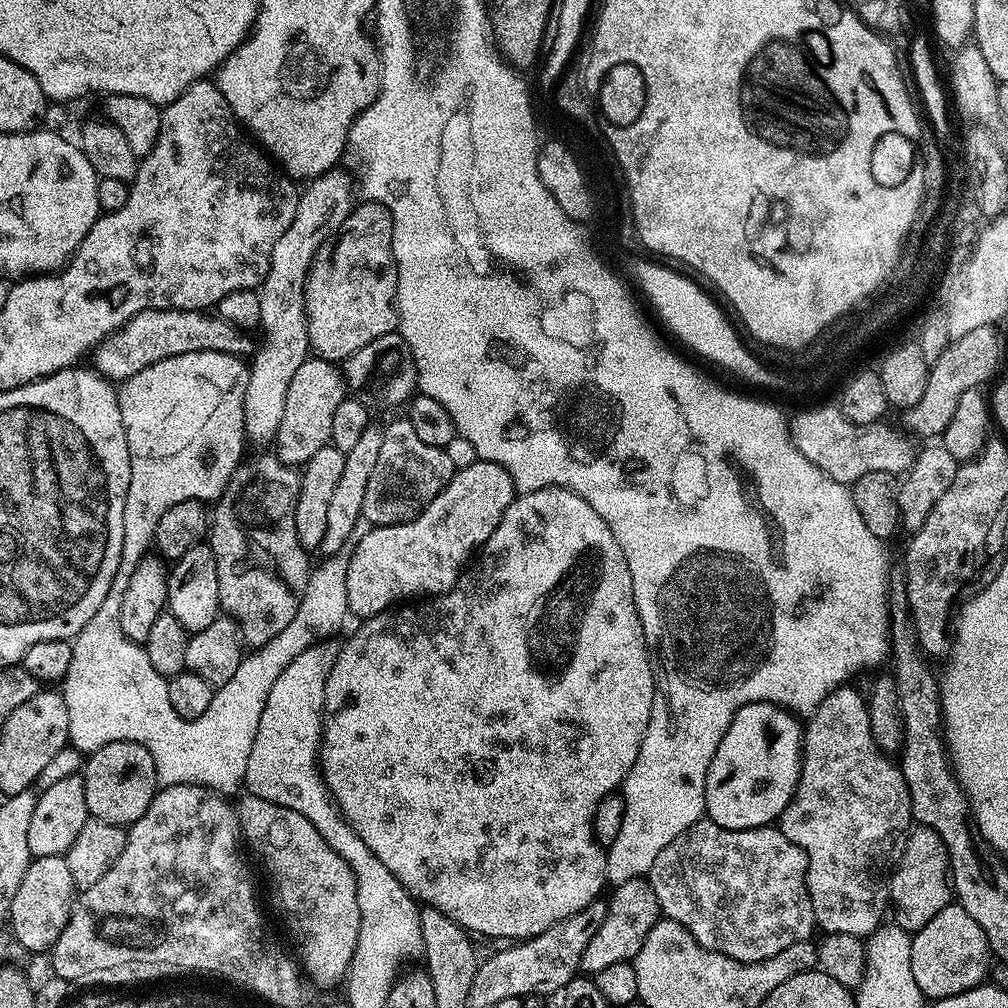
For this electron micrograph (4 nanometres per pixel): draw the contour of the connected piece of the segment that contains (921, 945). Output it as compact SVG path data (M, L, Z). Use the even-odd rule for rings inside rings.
M953 902L938 910L926 926L922 926L912 936L912 949L910 950L910 970L914 970L914 982L918 982L918 990L929 1001L945 1000L951 996L962 994L971 988L977 988L985 983L990 972L990 949L986 942L986 934L982 934L982 926L966 914L966 910L959 902Z

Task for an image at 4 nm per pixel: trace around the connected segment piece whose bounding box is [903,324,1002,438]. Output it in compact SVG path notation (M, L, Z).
M991 324L981 326L978 330L970 330L961 339L949 345L939 357L939 363L930 364L922 398L913 408L903 413L904 424L914 435L943 437L946 426L950 426L950 418L954 418L958 398L962 398L966 390L984 386L988 379L991 381L1001 371L1000 340L996 337L995 330Z

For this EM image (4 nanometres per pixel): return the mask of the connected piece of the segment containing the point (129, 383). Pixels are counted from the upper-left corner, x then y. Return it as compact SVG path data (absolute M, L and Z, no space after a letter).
M191 352L174 354L174 358L162 358L162 362L154 362L154 366L138 370L138 374L119 385L126 446L130 450L130 486L122 522L122 558L114 574L114 582L106 598L102 598L102 606L94 610L94 618L90 618L90 622L82 626L79 636L72 640L70 670L66 670L62 681L66 706L70 710L68 738L71 747L77 752L91 754L110 742L133 740L150 750L150 758L154 758L156 767L156 778L161 785L201 784L225 798L232 798L232 795L235 797L244 788L246 762L250 762L250 746L254 746L254 734L258 734L258 718L262 718L266 698L270 698L270 686L278 682L278 674L282 674L282 670L286 670L286 666L290 666L290 662L294 662L294 658L298 658L302 650L321 640L335 637L335 632L343 626L344 619L349 619L350 616L346 598L346 570L352 556L344 556L343 550L340 550L327 557L321 568L315 567L311 571L306 590L299 597L298 610L293 620L286 625L286 630L281 630L275 638L270 638L270 642L249 651L238 670L234 670L234 678L213 691L210 710L193 720L182 718L176 713L174 706L170 706L168 680L158 674L154 666L150 666L150 658L143 647L122 634L122 594L126 594L133 567L147 557L153 547L158 518L162 518L162 514L166 514L170 506L178 506L178 502L219 500L234 470L245 459L244 395L248 375L249 365L239 356L221 352Z

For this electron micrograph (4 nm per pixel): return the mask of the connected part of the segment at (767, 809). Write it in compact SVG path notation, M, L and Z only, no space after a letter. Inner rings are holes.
M766 701L742 706L734 714L706 774L707 819L726 830L767 828L779 821L800 781L802 724L787 708Z

